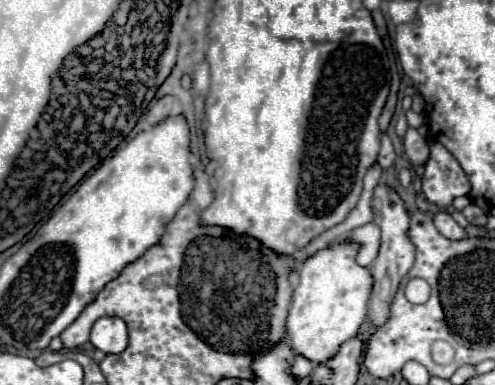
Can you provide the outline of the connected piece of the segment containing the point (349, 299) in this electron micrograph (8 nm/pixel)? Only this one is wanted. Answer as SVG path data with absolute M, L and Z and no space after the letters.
M332 243L326 249L318 251L316 255L308 257L300 267L300 281L294 289L294 297L292 297L292 305L286 321L286 337L290 339L292 351L310 359L312 363L326 363L326 359L332 359L344 341L358 335L358 327L366 319L372 277L366 267L360 267L356 263L356 251L358 251L358 245Z

